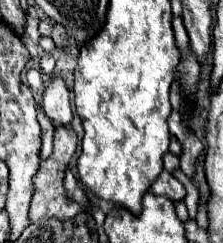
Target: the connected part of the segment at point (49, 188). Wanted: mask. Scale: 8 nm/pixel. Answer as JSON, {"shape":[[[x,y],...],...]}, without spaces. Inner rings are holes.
{"shape":[[[61,126],[55,132],[55,148],[53,154],[41,162],[41,168],[35,176],[35,194],[31,200],[31,212],[29,218],[31,222],[37,222],[41,218],[59,218],[59,220],[69,220],[75,218],[79,212],[83,212],[83,206],[71,198],[67,198],[65,186],[63,186],[63,178],[65,178],[65,170],[69,168],[69,162],[73,158],[77,150],[77,134],[69,128],[69,126]]]}

